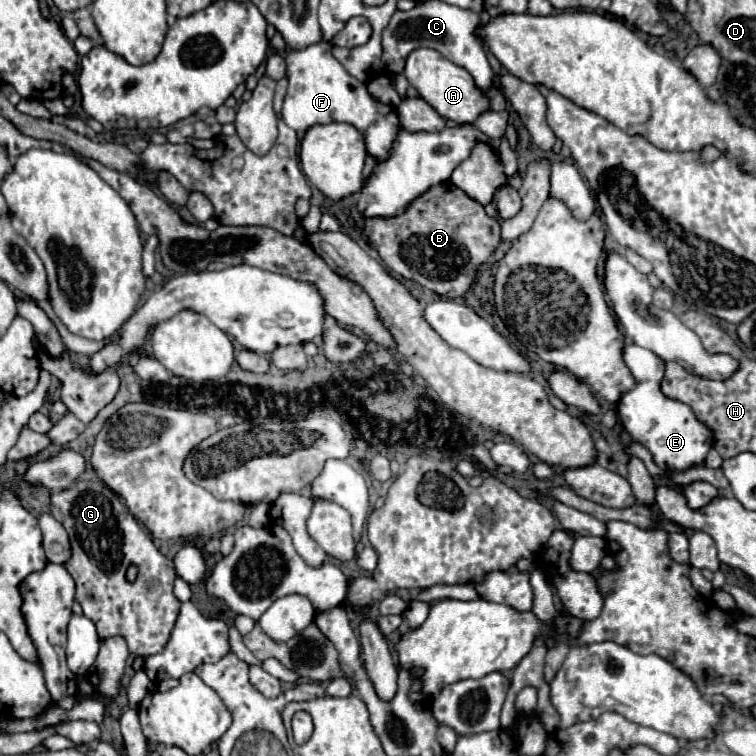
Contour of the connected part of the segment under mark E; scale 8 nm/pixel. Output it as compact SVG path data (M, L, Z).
M628 344L624 348L624 362L636 380L636 388L624 394L616 408L630 436L652 452L654 462L666 472L666 478L672 472L686 472L696 464L704 464L710 448L714 446L712 430L696 418L688 404L672 400L660 392L660 380L664 378L666 364L652 350L640 348L638 344Z

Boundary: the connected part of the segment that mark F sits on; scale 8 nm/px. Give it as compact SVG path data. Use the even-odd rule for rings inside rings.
M316 42L302 50L290 50L286 54L288 66L288 94L282 106L282 120L296 132L306 132L314 124L332 124L332 122L346 122L358 128L368 146L368 154L380 162L386 160L392 152L392 144L398 136L400 122L394 114L394 108L376 100L364 82L352 78L342 64L332 56L330 42Z

